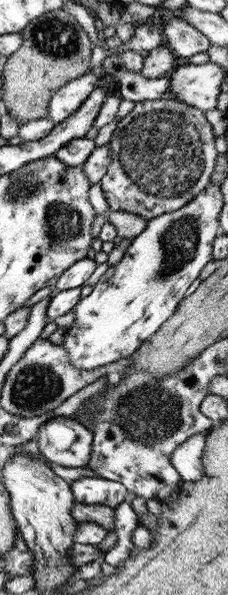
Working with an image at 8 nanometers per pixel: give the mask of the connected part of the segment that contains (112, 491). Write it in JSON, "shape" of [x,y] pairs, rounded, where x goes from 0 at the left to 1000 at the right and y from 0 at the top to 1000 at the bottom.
{"shape":[[[434,800],[364,802],[307,815],[333,845],[469,849],[504,855],[566,839],[566,827],[539,813]]]}

